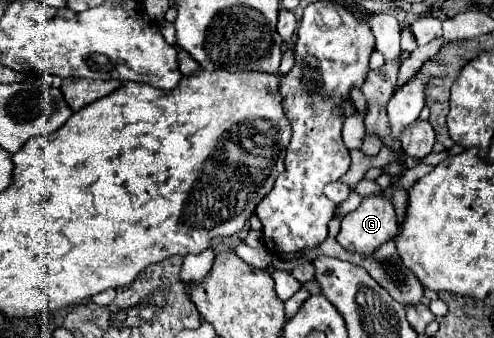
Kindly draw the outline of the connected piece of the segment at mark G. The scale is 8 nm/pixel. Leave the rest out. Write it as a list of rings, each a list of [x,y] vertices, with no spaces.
[[[382,194],[364,196],[362,204],[342,220],[340,246],[360,254],[372,254],[376,246],[396,238],[398,222],[394,206]]]

